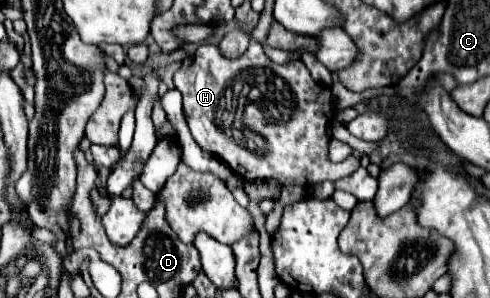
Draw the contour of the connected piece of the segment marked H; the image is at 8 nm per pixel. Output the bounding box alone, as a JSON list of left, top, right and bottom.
[173,40,359,188]

